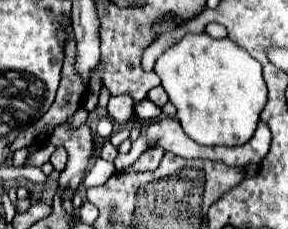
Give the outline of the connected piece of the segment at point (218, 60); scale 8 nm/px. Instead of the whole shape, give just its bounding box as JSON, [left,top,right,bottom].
[154,33,266,145]

